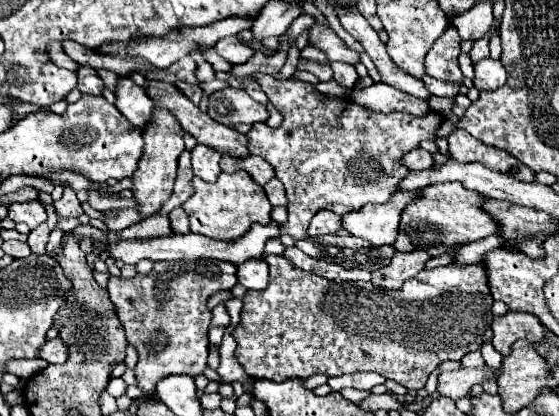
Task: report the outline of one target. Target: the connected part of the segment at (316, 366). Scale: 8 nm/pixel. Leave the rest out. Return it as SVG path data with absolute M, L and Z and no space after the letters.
M268 255L266 263L270 267L270 283L262 291L246 291L244 307L242 307L242 315L240 315L242 321L234 329L234 337L238 341L236 359L244 367L244 371L254 379L286 381L290 377L306 377L308 379L310 375L316 375L316 373L326 373L330 377L336 377L336 375L356 373L356 371L374 371L374 373L380 373L384 379L394 379L396 383L404 385L406 389L422 389L426 379L428 379L428 375L434 371L434 367L438 363L442 363L442 361L458 361L458 359L462 359L462 355L480 349L482 343L492 339L492 297L490 297L490 289L486 285L484 267L480 267L480 265L466 265L466 267L446 265L446 267L436 267L436 269L430 269L430 271L420 271L420 275L416 275L410 281L406 281L402 289L388 291L388 289L378 289L372 283L364 283L364 281L328 281L328 279L318 277L314 273L296 269L282 255Z

